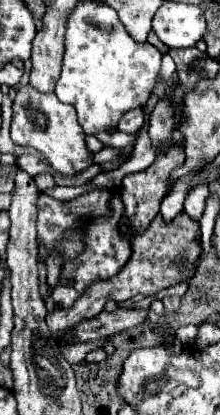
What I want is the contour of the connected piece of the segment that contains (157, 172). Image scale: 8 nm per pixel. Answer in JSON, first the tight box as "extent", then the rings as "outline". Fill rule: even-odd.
{"extent":[122,145,184,235],"outline":[[[170,145],[164,153],[158,153],[156,161],[142,173],[134,173],[134,175],[126,175],[122,181],[122,201],[126,205],[126,227],[130,227],[134,231],[134,235],[142,233],[142,229],[158,215],[160,211],[160,203],[164,199],[164,195],[168,193],[170,187],[170,173],[176,167],[182,167],[184,163],[184,151],[180,145]]]}

